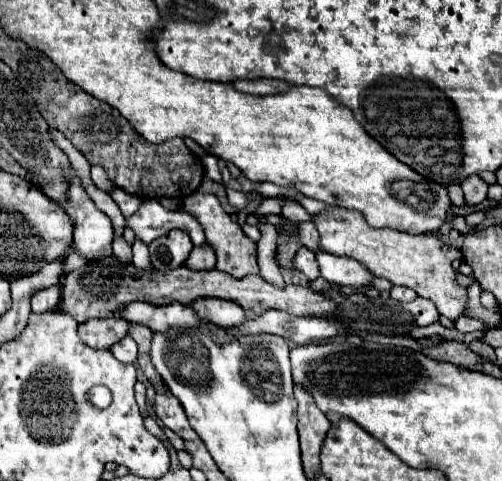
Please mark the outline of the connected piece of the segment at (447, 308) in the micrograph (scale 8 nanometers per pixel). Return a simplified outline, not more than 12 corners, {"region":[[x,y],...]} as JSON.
{"region":[[358,210],[314,214],[322,252],[464,314],[456,246],[372,228]]}

